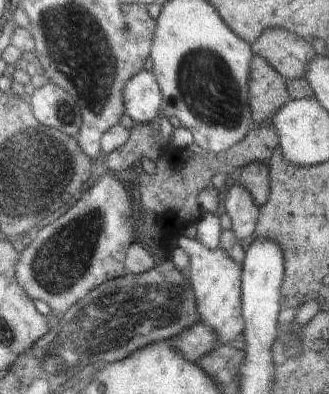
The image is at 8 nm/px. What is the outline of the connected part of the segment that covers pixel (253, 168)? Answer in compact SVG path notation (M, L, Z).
M252 161L234 172L234 180L250 192L256 205L261 206L268 201L269 167L267 163Z

